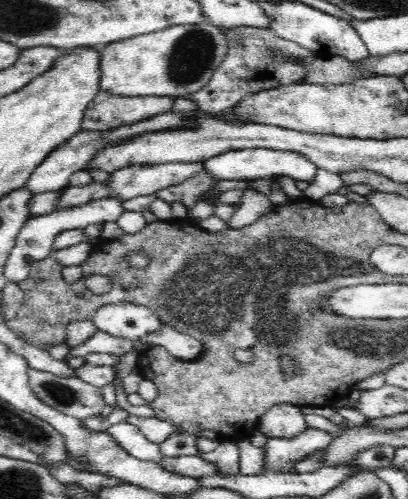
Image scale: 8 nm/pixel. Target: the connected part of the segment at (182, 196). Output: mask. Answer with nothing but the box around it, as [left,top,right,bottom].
[157,169,218,212]

